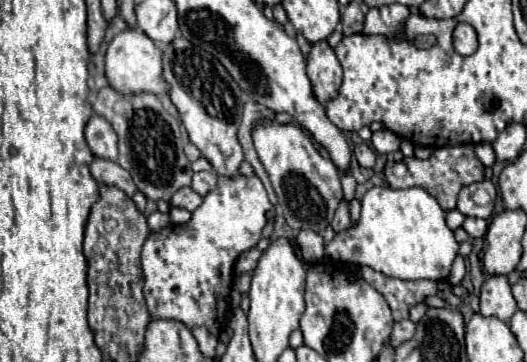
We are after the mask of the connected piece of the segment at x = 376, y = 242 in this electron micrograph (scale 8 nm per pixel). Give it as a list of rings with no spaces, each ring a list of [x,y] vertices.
[[[372,187],[362,199],[362,217],[358,225],[336,235],[326,245],[326,257],[338,263],[354,263],[358,267],[368,265],[388,277],[406,281],[442,281],[450,275],[452,263],[458,255],[458,243],[444,217],[446,213],[440,209],[438,201],[422,187]]]

